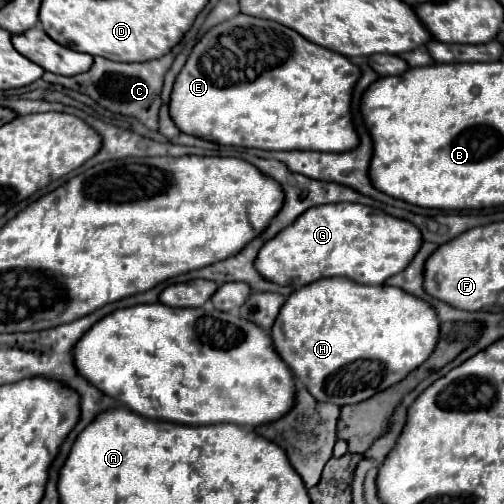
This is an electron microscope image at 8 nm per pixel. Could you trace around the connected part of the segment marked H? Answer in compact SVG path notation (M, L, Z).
M325 278L295 290L287 298L273 324L271 338L279 356L293 370L295 378L299 378L313 394L313 398L345 406L363 402L377 392L387 390L423 364L439 342L439 320L433 306L403 292L401 288L391 288L387 284L363 286L349 278Z

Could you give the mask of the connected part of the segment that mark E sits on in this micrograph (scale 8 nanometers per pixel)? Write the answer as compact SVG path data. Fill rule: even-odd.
M237 14L211 28L197 42L175 80L169 110L179 130L225 146L266 151L343 152L359 142L351 120L351 96L359 78L361 68L343 54L321 48L275 20Z

